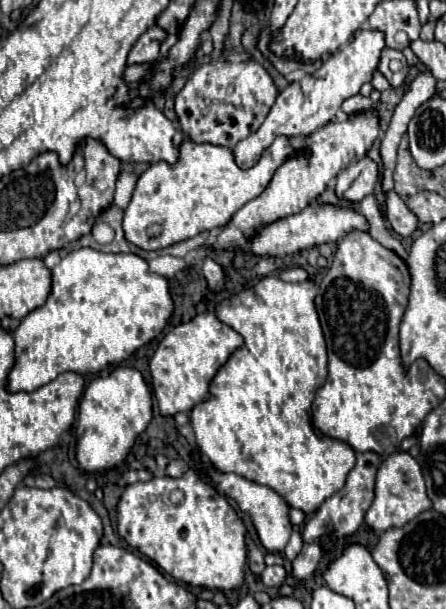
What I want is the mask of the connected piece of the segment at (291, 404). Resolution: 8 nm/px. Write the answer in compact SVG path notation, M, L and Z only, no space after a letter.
M277 276L261 278L253 288L221 300L215 316L239 332L245 342L215 374L211 396L191 410L191 426L195 430L197 448L209 458L219 472L233 472L257 484L273 488L291 508L315 512L329 496L343 488L347 474L355 466L355 450L343 442L313 430L311 404L315 390L327 378L327 350L323 330L315 310L317 286L311 278L305 282L283 282Z

